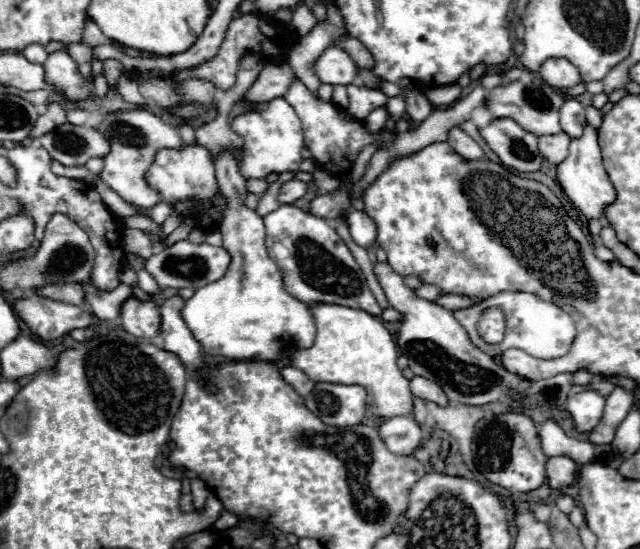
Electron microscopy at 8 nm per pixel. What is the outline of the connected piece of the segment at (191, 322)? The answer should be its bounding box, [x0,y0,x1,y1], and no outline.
[180,152,316,362]

